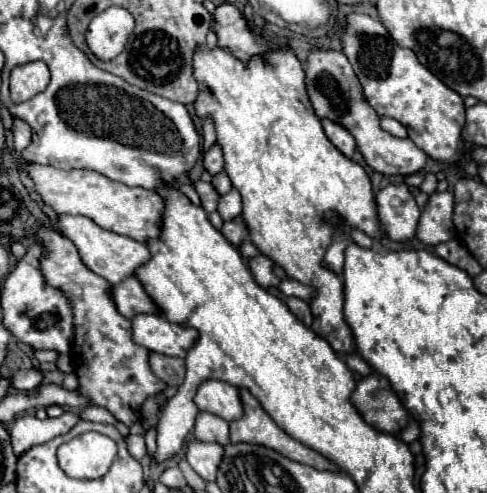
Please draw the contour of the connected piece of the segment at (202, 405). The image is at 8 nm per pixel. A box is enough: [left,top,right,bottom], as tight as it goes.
[194,380,242,422]

